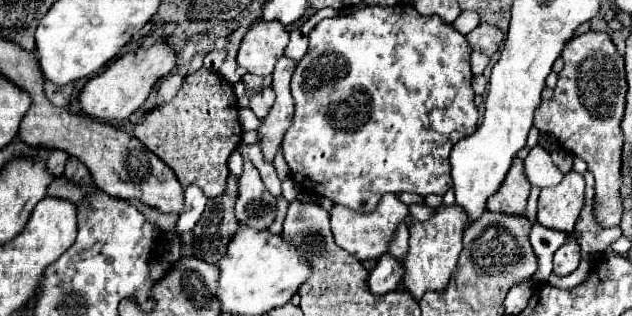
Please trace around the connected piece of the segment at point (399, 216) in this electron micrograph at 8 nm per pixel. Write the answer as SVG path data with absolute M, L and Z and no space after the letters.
M387 193L385 197L381 197L381 201L377 203L377 209L373 209L373 213L357 213L349 207L333 205L333 209L331 209L331 229L333 229L337 245L343 247L345 251L349 251L359 261L379 259L383 253L387 253L387 245L393 237L393 231L407 217L407 213L409 213L407 205L401 203L393 193Z

